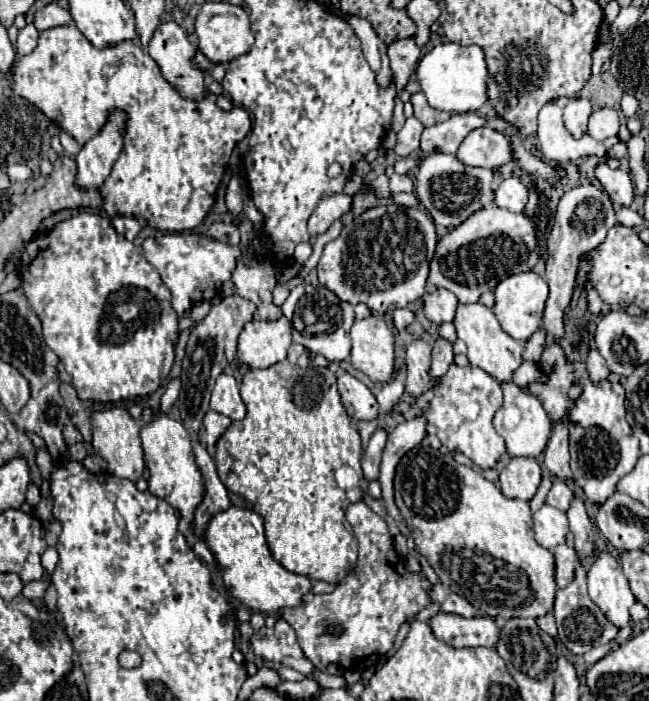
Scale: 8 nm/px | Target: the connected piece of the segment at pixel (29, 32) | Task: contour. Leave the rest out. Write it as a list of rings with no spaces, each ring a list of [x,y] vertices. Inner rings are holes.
[[[26,24],[20,32],[18,32],[18,42],[16,42],[16,52],[18,56],[30,54],[30,50],[34,50],[34,46],[38,44],[38,30],[34,28],[34,24]]]

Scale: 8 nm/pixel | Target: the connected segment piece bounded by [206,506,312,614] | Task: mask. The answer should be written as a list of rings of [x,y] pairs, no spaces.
[[[230,506],[228,510],[216,514],[206,528],[206,544],[220,564],[222,578],[230,594],[252,612],[276,614],[282,608],[300,606],[302,598],[312,590],[308,576],[288,572],[272,558],[264,536],[264,522],[252,510]]]

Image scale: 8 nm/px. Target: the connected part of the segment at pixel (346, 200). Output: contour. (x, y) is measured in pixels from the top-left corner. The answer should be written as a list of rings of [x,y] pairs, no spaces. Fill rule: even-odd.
[[[332,194],[326,196],[318,202],[318,206],[314,208],[312,216],[308,218],[308,232],[312,236],[322,234],[328,230],[328,226],[338,220],[346,210],[350,210],[350,196],[344,194]]]

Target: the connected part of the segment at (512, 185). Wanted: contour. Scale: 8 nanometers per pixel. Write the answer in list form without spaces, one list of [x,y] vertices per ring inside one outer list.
[[[506,178],[494,192],[494,202],[510,212],[522,212],[528,202],[528,186],[520,178]]]

